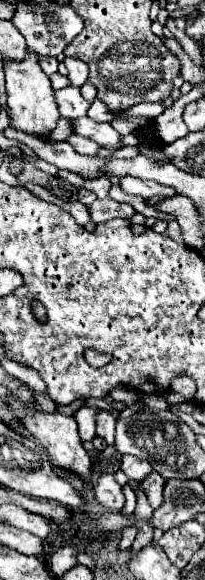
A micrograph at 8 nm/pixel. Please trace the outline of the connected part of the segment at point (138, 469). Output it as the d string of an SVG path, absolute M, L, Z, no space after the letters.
M128 454L120 458L120 468L124 470L124 474L130 480L138 480L138 482L142 482L142 478L146 478L152 472L152 468L146 460L140 460L140 458L128 456Z

